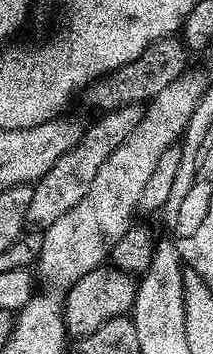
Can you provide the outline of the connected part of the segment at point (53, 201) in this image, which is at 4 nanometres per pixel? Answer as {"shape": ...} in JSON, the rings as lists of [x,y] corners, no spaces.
{"shape":[[[136,103],[114,111],[106,111],[97,117],[93,124],[88,124],[85,127],[85,136],[78,141],[75,149],[63,153],[63,157],[59,157],[59,161],[55,161],[55,165],[47,169],[45,176],[32,184],[33,196],[27,209],[28,222],[32,226],[34,223],[38,229],[44,229],[51,225],[51,221],[59,221],[63,213],[68,213],[87,193],[87,189],[91,189],[91,181],[95,181],[95,173],[99,173],[103,161],[107,161],[107,157],[111,157],[111,153],[115,153],[115,149],[119,149],[119,145],[127,141],[131,129],[139,125],[142,114],[142,104]]]}

